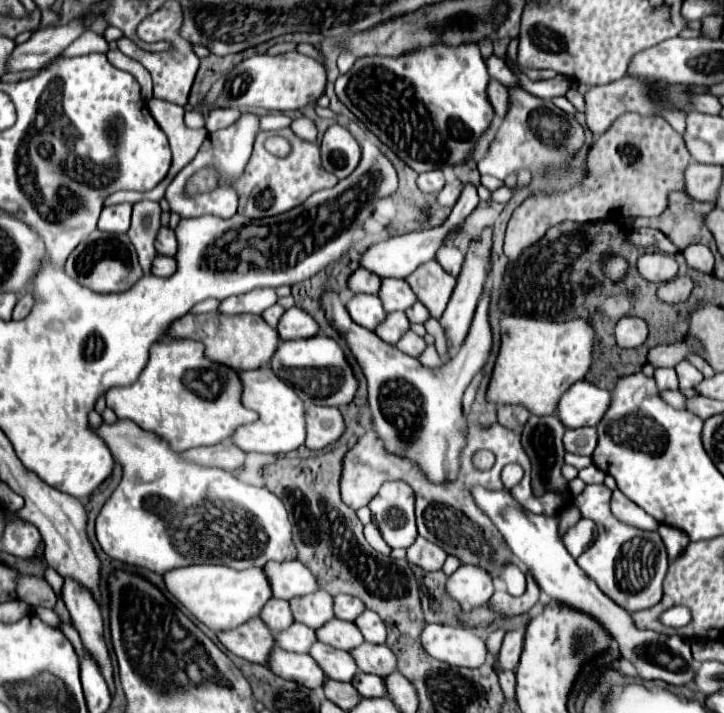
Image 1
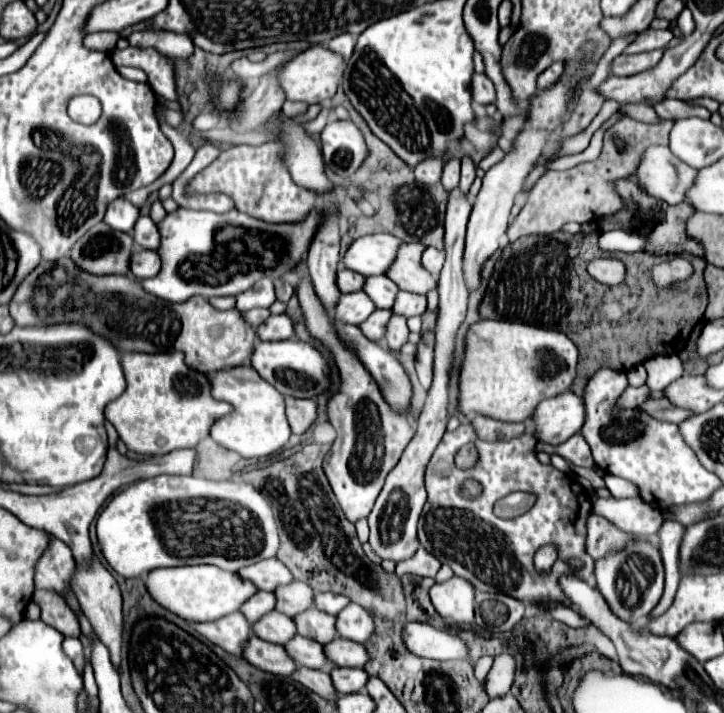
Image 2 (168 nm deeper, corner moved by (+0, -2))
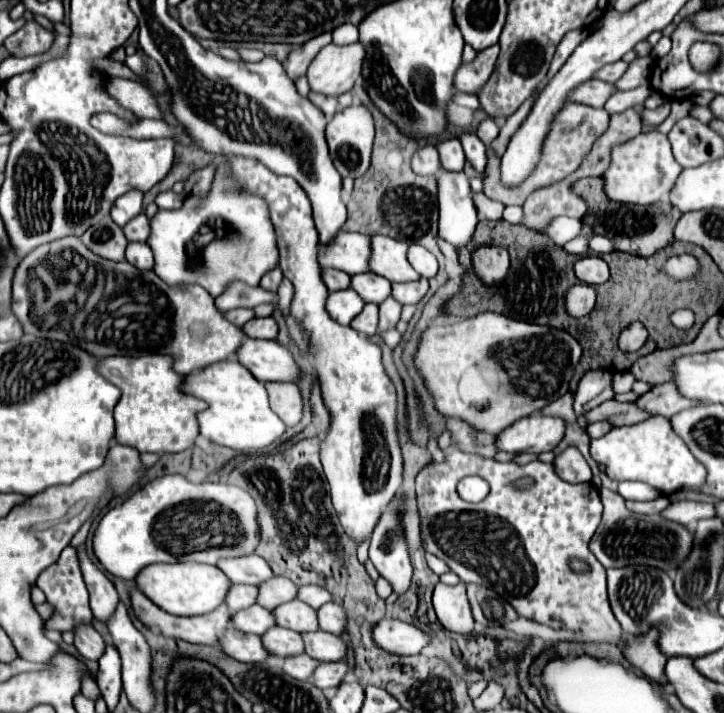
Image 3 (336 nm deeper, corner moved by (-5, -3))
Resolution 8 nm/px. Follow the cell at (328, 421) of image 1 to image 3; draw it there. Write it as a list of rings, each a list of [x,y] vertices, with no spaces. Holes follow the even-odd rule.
[[[268,382],[264,386],[270,398],[270,408],[280,416],[280,420],[286,426],[298,424],[302,418],[302,398],[296,384]]]

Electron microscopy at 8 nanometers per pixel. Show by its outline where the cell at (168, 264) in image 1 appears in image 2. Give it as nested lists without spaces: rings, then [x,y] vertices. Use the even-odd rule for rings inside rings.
[[[135,251],[131,257],[131,273],[137,279],[147,279],[147,277],[155,277],[161,271],[161,259],[157,255],[157,251]]]

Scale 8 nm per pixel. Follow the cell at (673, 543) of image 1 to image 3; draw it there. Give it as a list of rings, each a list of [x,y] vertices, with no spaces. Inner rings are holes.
[[[648,630],[646,636],[638,636],[624,648],[626,658],[640,668],[650,680],[668,688],[668,680],[664,680],[664,660],[666,656],[658,650],[658,630]]]

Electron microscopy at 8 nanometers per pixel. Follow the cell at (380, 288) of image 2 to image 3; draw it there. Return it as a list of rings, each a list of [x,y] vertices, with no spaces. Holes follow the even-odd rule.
[[[364,272],[364,274],[352,276],[350,288],[356,290],[364,302],[374,302],[374,304],[380,304],[392,292],[390,282],[374,272]]]

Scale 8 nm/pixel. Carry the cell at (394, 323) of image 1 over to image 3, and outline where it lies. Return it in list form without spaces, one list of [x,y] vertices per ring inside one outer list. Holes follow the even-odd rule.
[[[364,304],[364,312],[356,316],[350,324],[356,332],[362,332],[366,336],[374,336],[378,332],[378,306],[376,304]]]

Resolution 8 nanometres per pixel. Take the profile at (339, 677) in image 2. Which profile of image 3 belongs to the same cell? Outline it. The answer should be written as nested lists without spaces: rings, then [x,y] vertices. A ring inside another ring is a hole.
[[[322,662],[320,668],[316,668],[316,676],[312,676],[310,682],[314,682],[318,688],[332,688],[342,684],[344,674],[348,672],[348,664],[346,662]]]

